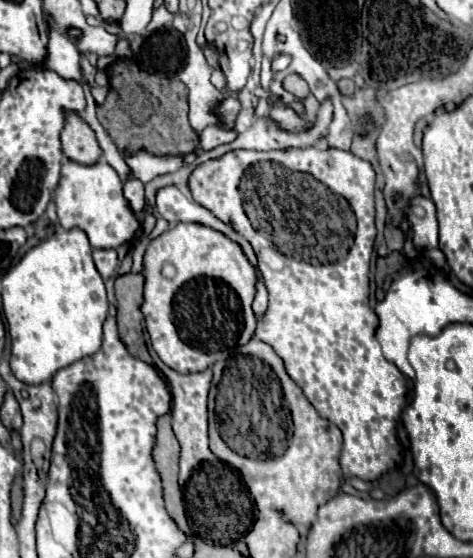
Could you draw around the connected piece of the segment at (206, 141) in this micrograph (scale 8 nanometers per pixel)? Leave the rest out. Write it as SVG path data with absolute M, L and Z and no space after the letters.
M208 125L202 133L200 133L200 147L204 151L210 151L218 145L224 145L224 143L230 143L232 139L236 137L236 131L224 131L224 127L220 125Z

